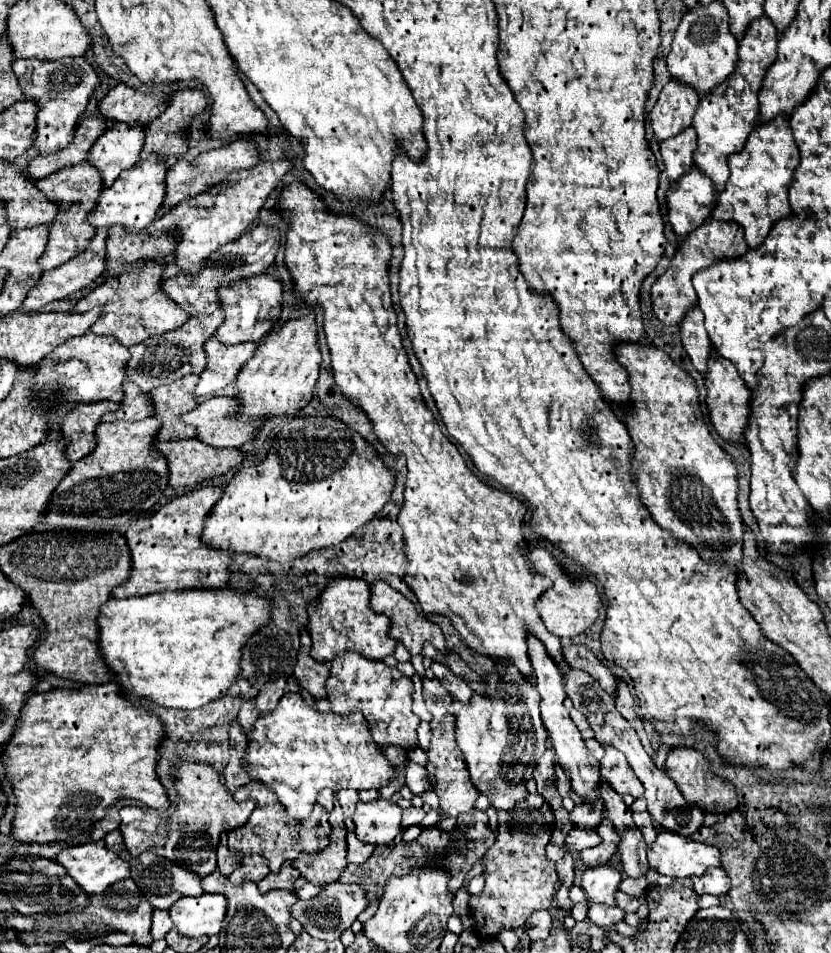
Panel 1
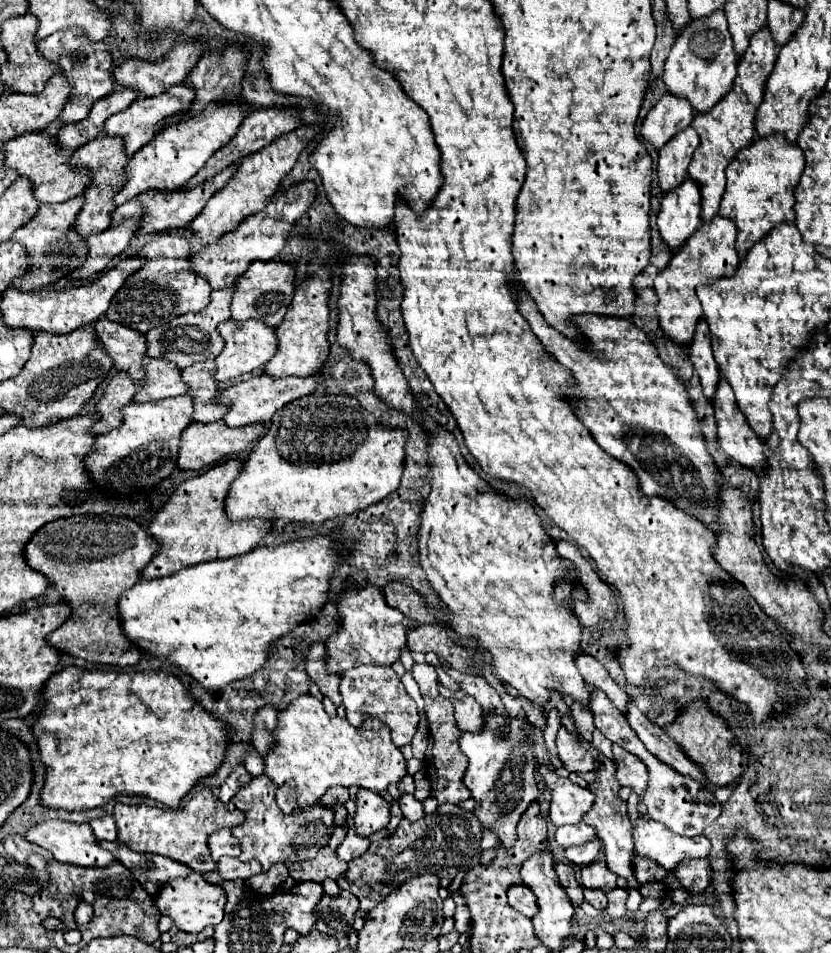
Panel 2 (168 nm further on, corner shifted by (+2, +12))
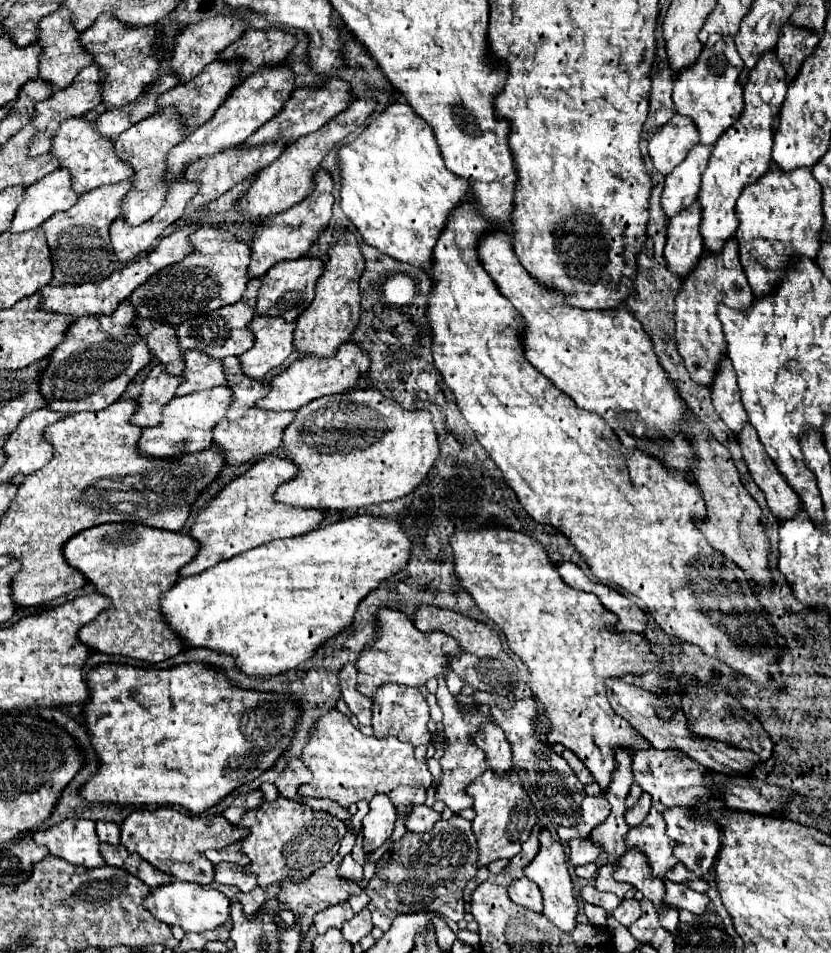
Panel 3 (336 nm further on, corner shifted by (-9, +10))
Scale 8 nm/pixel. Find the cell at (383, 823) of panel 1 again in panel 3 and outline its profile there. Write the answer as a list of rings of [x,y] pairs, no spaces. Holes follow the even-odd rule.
[[[376,795],[376,799],[370,801],[370,811],[364,817],[364,825],[362,825],[366,853],[378,849],[386,839],[390,839],[396,817],[398,817],[396,807],[386,795]]]

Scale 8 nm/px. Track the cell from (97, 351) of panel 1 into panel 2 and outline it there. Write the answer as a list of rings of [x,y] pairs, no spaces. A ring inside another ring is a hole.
[[[107,317],[95,321],[93,329],[97,333],[99,347],[113,359],[113,367],[117,371],[123,371],[135,381],[145,379],[143,365],[147,357],[143,333],[133,333],[133,329],[125,329],[125,325],[117,325]]]

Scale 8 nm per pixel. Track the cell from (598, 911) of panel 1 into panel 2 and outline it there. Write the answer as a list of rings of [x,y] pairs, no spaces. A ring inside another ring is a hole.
[[[585,889],[585,901],[589,901],[595,909],[605,911],[607,907],[607,897],[603,891],[595,891],[595,889]]]

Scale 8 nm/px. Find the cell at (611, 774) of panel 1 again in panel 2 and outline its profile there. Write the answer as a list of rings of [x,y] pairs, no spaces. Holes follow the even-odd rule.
[[[613,745],[613,759],[615,759],[615,779],[619,785],[631,787],[637,795],[645,791],[647,785],[647,769],[639,757],[633,757],[629,751]]]

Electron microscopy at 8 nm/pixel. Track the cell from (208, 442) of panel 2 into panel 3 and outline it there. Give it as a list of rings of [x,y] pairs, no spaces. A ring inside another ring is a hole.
[[[252,407],[244,419],[238,421],[224,421],[220,425],[216,425],[214,431],[214,445],[222,447],[226,451],[226,463],[228,465],[242,465],[254,459],[260,459],[264,455],[268,455],[270,451],[278,449],[284,437],[284,429],[292,423],[294,419],[294,411],[282,411],[282,413],[274,413],[274,411],[258,411],[256,407]]]

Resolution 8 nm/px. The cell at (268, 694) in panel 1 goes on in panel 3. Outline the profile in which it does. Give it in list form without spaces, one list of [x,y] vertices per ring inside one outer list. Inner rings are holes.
[[[290,759],[288,767],[282,771],[280,779],[276,781],[276,787],[282,797],[294,799],[298,795],[298,787],[312,781],[312,773],[300,763],[300,759]]]

